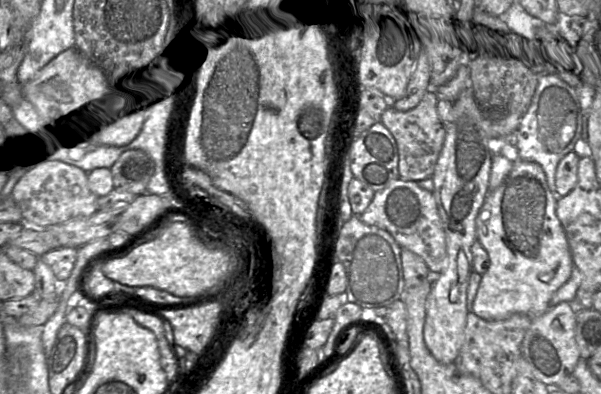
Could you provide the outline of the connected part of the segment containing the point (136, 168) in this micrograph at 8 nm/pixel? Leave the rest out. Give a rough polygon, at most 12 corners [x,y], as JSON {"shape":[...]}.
{"shape":[[139,149],[123,152],[110,168],[113,187],[146,192],[154,162]]}

